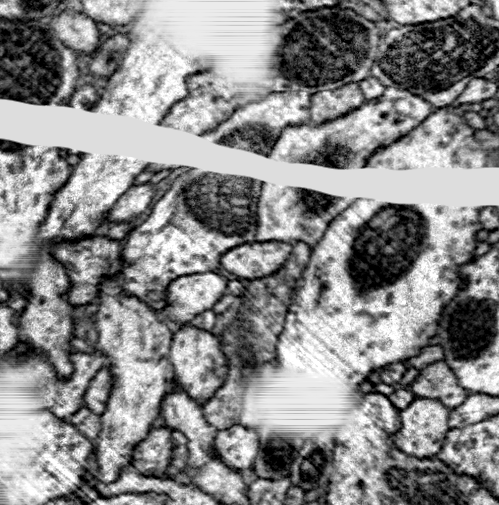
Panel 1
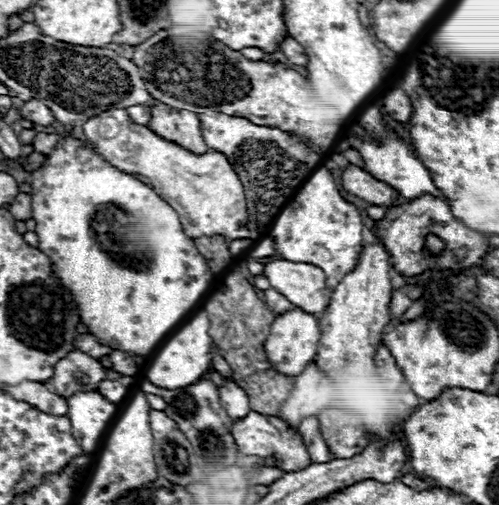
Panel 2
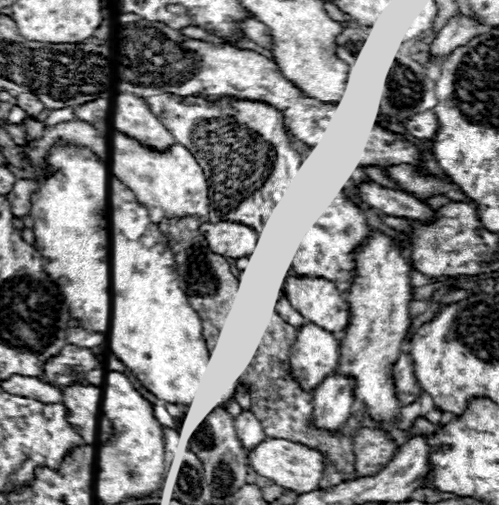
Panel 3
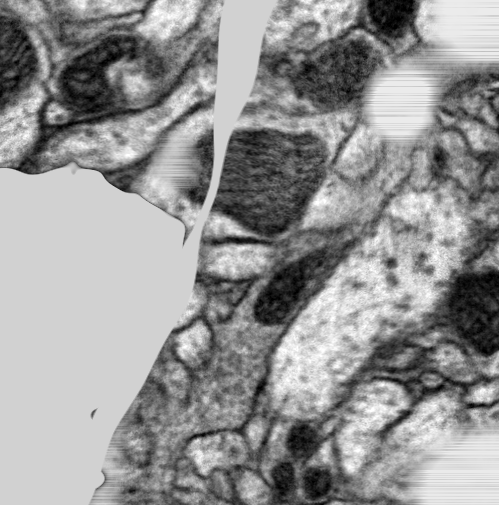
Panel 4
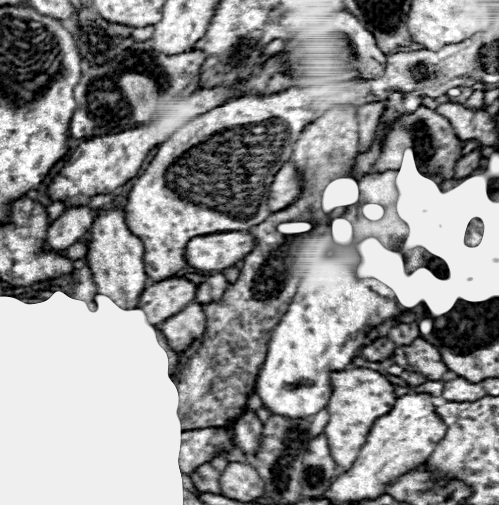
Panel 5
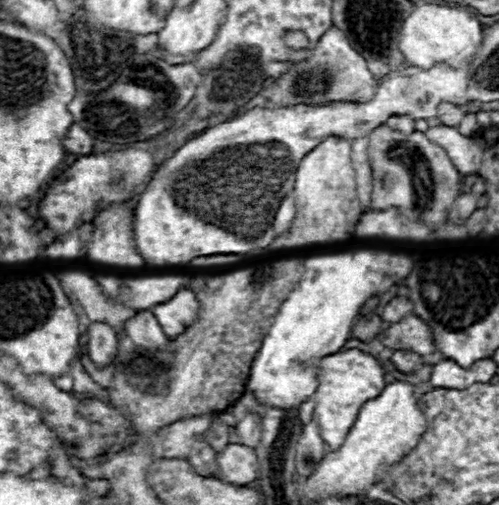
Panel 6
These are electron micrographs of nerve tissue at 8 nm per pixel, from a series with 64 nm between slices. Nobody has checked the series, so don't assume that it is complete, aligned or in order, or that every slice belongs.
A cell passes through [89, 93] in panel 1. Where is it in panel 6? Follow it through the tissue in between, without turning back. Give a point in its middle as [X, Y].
[75, 141]

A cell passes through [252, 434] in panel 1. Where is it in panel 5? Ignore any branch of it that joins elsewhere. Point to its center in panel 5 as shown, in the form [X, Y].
[192, 447]

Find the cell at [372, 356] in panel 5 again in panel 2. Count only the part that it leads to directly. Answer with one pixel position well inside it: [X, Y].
[122, 364]

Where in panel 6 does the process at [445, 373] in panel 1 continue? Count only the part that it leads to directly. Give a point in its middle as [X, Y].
[408, 333]

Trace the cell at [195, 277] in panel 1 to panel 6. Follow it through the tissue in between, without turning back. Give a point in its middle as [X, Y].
[142, 286]

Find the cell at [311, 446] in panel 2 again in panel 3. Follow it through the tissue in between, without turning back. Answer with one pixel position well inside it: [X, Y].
[330, 479]

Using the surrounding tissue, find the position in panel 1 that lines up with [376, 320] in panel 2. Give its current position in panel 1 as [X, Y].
[108, 341]

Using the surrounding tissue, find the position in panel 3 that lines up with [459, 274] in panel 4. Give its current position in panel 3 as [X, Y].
[58, 273]

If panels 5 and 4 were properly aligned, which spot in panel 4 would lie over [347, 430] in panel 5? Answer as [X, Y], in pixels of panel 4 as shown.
[353, 439]

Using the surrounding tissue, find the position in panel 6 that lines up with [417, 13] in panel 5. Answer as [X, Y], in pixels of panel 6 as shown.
[407, 29]

